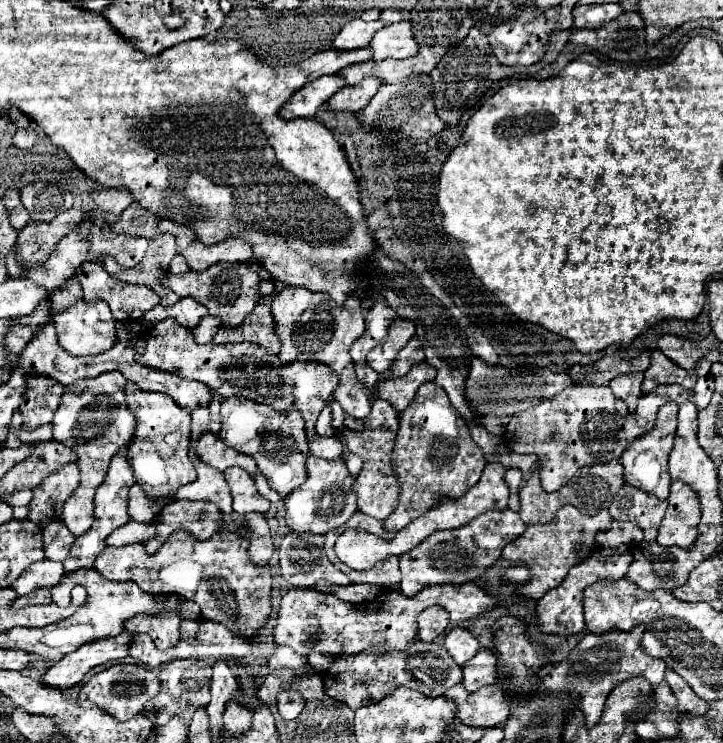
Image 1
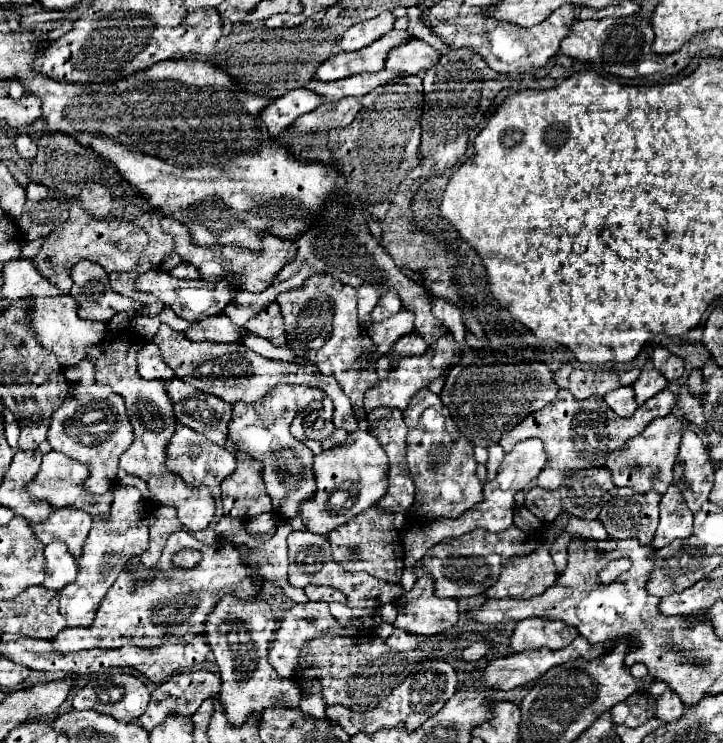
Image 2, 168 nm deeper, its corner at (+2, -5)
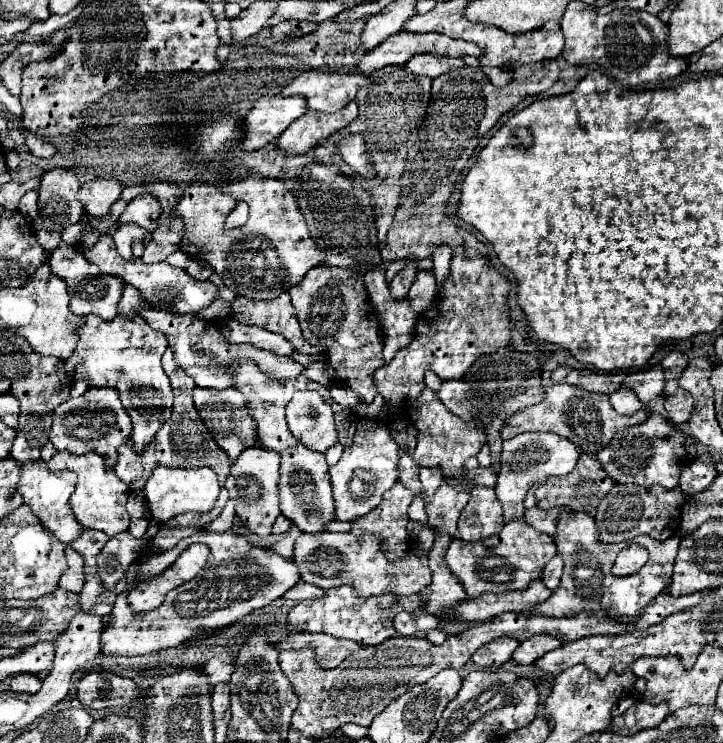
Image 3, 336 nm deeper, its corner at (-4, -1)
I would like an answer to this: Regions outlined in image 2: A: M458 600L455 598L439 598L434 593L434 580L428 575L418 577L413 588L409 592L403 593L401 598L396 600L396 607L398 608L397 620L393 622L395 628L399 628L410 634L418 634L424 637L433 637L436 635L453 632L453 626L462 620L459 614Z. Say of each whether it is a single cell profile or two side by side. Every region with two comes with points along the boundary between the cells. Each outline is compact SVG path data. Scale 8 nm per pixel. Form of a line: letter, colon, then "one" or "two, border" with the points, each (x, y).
A: one

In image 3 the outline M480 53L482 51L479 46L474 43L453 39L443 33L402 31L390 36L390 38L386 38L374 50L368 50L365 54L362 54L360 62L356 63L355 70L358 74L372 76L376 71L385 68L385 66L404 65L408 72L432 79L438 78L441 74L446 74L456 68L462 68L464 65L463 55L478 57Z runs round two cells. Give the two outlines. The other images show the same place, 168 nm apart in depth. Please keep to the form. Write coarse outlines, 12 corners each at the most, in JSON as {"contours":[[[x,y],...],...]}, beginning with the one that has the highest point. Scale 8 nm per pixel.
{"contours":[[[402,31],[386,38],[356,63],[372,76],[385,66],[405,65],[413,55],[431,53],[478,57],[472,42],[443,33]],[[413,55],[404,68],[432,79],[462,68],[462,57]]]}

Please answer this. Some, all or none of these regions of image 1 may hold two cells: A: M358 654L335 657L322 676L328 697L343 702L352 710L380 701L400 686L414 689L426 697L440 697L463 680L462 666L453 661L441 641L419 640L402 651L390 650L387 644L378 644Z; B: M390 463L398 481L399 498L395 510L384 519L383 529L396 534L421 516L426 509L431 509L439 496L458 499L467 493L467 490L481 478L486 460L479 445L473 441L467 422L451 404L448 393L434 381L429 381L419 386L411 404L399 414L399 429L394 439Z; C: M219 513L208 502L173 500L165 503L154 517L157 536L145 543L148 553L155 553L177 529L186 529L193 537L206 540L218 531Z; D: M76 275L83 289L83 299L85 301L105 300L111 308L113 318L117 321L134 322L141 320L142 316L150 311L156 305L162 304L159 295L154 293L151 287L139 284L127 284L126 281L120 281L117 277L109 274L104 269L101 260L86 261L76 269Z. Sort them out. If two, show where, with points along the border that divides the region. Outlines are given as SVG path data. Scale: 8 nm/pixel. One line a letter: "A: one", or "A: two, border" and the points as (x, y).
A: one
B: one
C: one
D: one

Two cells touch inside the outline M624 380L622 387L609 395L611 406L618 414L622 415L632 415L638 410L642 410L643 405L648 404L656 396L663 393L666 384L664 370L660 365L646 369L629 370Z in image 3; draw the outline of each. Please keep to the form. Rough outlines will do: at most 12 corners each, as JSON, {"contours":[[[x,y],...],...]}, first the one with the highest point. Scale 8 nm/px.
{"contours":[[[660,365],[629,370],[622,386],[643,405],[662,394]],[[626,386],[609,395],[618,414],[643,409],[639,397]]]}

